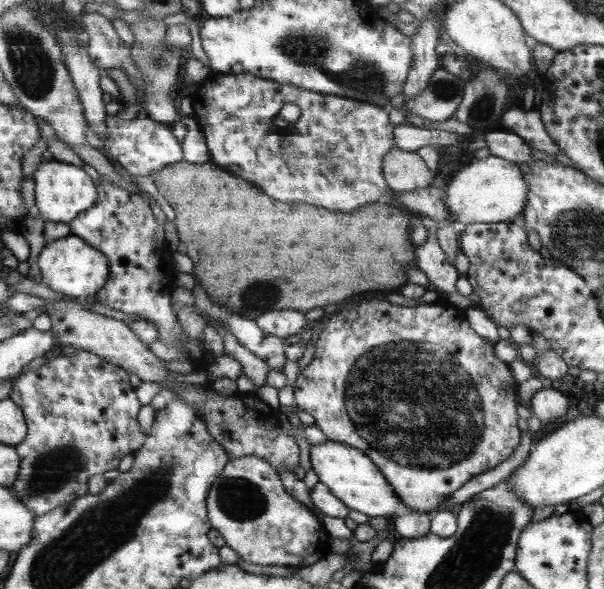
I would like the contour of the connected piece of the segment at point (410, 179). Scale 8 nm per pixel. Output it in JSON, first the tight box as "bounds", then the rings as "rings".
{"bounds":[383,147,435,193],"rings":[[[397,147],[383,156],[383,170],[393,193],[429,187],[435,177],[435,172],[423,163],[423,158],[417,152]]]}

